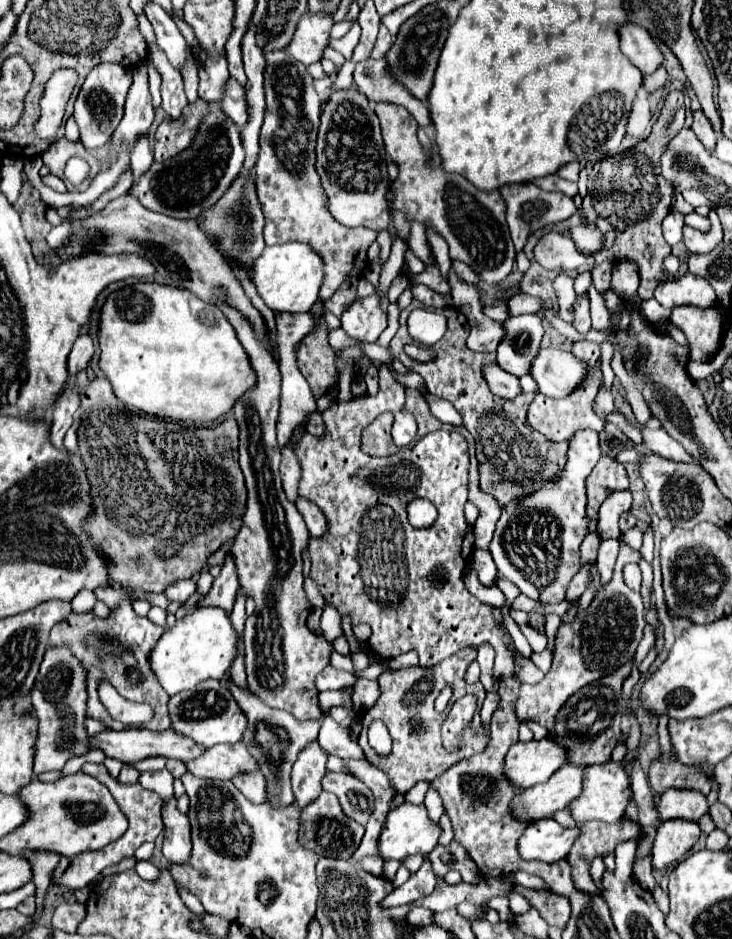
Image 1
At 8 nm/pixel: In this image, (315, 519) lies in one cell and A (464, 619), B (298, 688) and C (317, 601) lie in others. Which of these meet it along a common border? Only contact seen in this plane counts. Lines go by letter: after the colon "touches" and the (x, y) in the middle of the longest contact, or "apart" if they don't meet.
A: touches (320, 511)
B: touches (303, 519)
C: apart

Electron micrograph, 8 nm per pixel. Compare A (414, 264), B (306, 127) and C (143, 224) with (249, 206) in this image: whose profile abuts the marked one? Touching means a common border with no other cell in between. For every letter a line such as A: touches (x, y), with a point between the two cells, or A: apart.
A: apart
B: touches (260, 208)
C: touches (208, 236)

